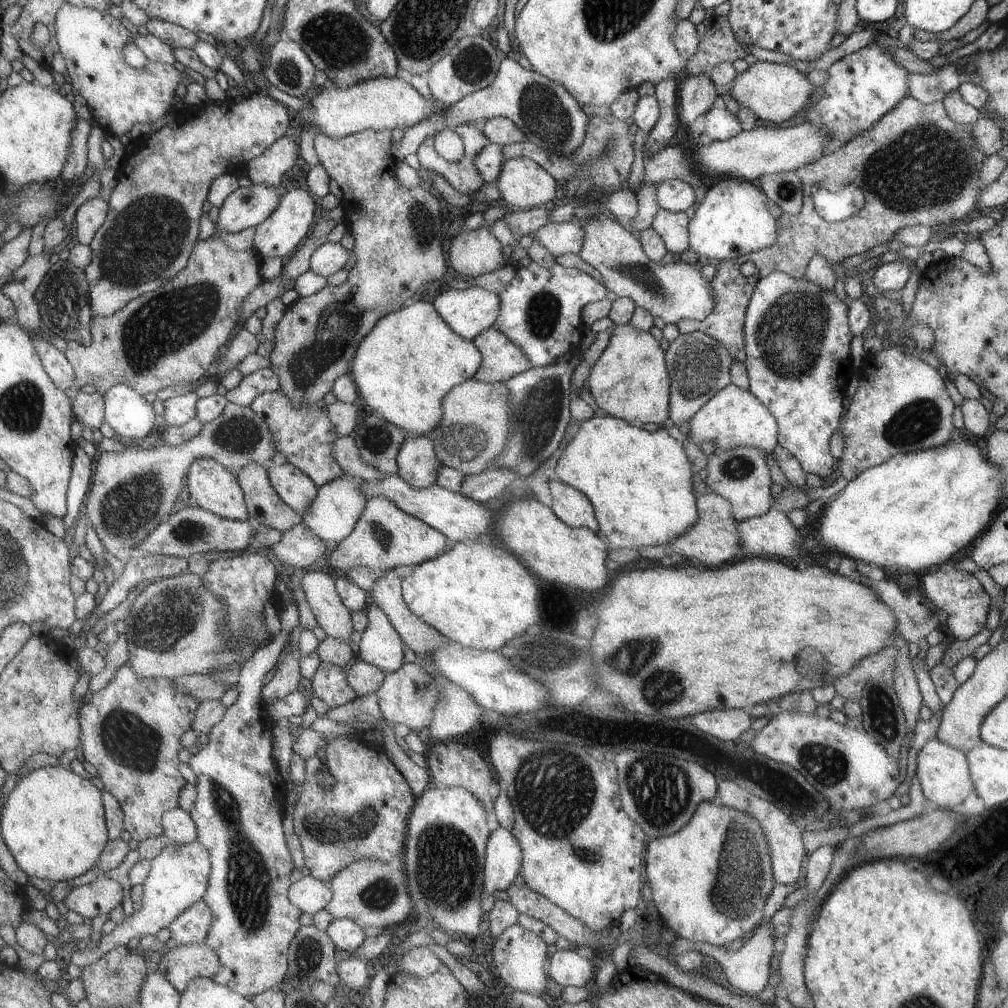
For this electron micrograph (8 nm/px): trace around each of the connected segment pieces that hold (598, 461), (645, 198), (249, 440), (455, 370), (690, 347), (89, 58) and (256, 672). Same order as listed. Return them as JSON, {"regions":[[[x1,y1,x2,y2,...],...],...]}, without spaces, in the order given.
{"regions":[[[593,416,591,420,579,422,579,430,567,444,563,456,555,466,555,478,579,488,595,508,599,534,605,536,611,548,633,548,639,546,663,546,683,536,699,520,697,490,693,488,693,468,685,454,683,442,673,440,667,430,645,432,639,426,631,426,625,420,613,416]],[[645,182,637,192,637,214,635,214,635,218,625,220,627,230,635,230,635,232,649,230,659,208,661,206,657,200,657,186,651,182]],[[229,402,219,418,207,422,203,432,183,446,165,444,155,446,153,450,129,446,123,452,103,452,85,502,85,514,109,554,119,556,117,552,125,550,133,558,137,556,133,554,137,546,141,546,159,524,171,520,177,496,181,490,187,490,183,480,187,480,191,466,197,460,215,458,233,472,241,472,249,464,267,462,271,466,275,452,279,452,279,442,269,424,263,422,251,406,245,408]],[[411,302,403,310,383,318,363,340,353,360,355,378,363,400,379,416,405,428,409,434,427,436,439,428,447,394,473,380,483,368,485,356,475,340,463,338,429,302]],[[705,332,679,334,669,342,669,350,665,352,665,370,669,372,669,396,671,396,671,422,679,428,683,422,689,422,701,408,719,394,723,388,731,384,731,366,733,356,727,348,711,338]],[[67,4,59,12,57,34,59,34,61,54,67,60,69,78,73,80,71,90,87,100,87,108,89,108,93,120,103,130,107,130,107,134,121,136,121,134,127,134,129,130,133,130,135,124,155,124,159,118,165,118,165,114,171,112,173,106,177,104,175,90,181,82,187,82,185,74,179,72,173,64,161,64,161,62,151,62,151,60,145,68,129,66,125,56,123,56,123,48,127,44,135,44,135,38,129,32,129,28,123,26,119,20,115,20,109,12,101,12,101,10,93,10,93,8,79,8,79,6]],[[289,604,285,606,283,612,279,612,279,624,281,630,277,638,273,638,267,648,259,650,241,668,241,682,237,684,239,688,237,702,227,710,223,722,217,724,207,734,209,738,207,746,189,760,189,766,199,778,197,802,191,810,191,816,199,828,199,842,203,842,209,848,213,862,209,892,203,898,207,904,211,904,215,912,215,924,205,942,211,948,219,950,219,956,223,960,223,970,217,976,213,976,213,980,237,990,247,998,257,998,259,994,273,990,287,980,287,974,291,972,291,942,303,928,299,924,303,908,297,908,291,902,291,886,293,886,291,872,295,870,295,864,283,830,283,810,285,810,285,802,281,802,283,784,285,794,289,790,273,758,273,734,277,732,273,726,273,718,269,714,269,706,263,700,263,688,265,688,263,680,273,668,277,668,277,664,281,662,285,642,289,640,291,632,299,628,299,610,295,604]]]}

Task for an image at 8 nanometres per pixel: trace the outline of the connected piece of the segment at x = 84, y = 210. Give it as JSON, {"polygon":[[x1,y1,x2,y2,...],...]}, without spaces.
{"polygon":[[101,188,101,196,87,200,75,214,77,220,77,238,79,244,91,246,99,228,107,222,109,216,109,206,111,202,107,198,103,198,103,188]]}

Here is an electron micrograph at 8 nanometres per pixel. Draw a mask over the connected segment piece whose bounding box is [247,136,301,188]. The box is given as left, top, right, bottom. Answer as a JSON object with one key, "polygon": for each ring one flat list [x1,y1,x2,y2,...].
{"polygon":[[287,136,279,138,263,156,247,164,247,178,257,186,267,184,277,188,283,182,283,174,297,164,297,158,301,158,301,146]]}

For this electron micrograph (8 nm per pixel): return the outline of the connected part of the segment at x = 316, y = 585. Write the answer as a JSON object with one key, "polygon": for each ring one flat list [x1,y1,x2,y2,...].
{"polygon":[[309,572,303,578,303,590,313,610,313,616,317,624,325,630,325,634,349,644,355,630,355,620,353,612,343,602,335,580,335,576,323,572]]}

